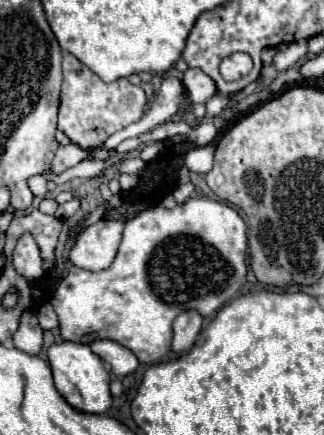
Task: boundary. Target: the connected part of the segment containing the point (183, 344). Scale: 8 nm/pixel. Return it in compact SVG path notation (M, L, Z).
M188 310L186 314L180 314L174 320L174 340L172 340L172 350L174 352L186 352L194 346L196 336L202 328L202 316L196 310Z

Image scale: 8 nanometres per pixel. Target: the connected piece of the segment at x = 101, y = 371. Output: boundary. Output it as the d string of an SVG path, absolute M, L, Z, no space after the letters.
M58 342L48 348L48 364L54 374L58 392L76 408L90 414L104 414L112 406L110 396L110 374L104 362L82 342Z

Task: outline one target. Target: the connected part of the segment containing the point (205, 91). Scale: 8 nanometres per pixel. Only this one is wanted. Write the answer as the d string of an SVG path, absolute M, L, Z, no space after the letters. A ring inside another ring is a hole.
M188 68L184 72L182 84L186 88L186 96L190 98L190 102L206 104L216 94L216 84L198 68Z

